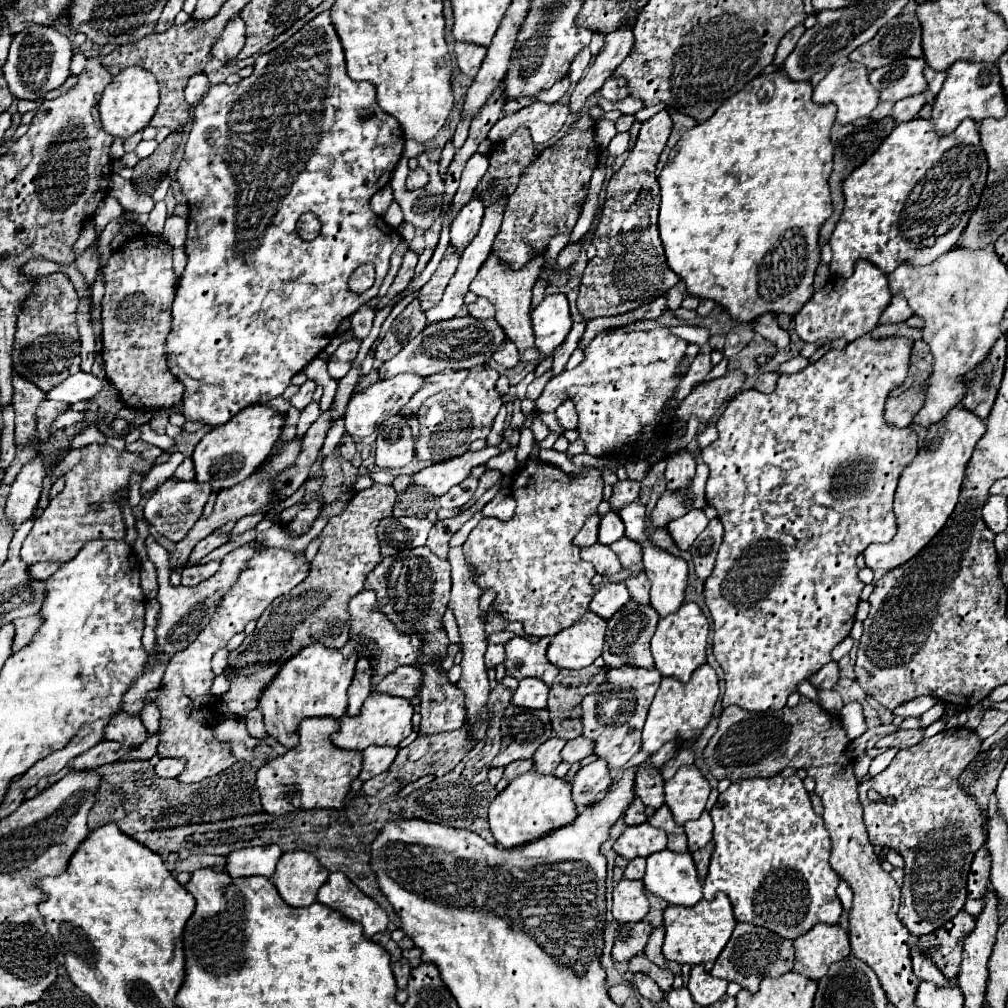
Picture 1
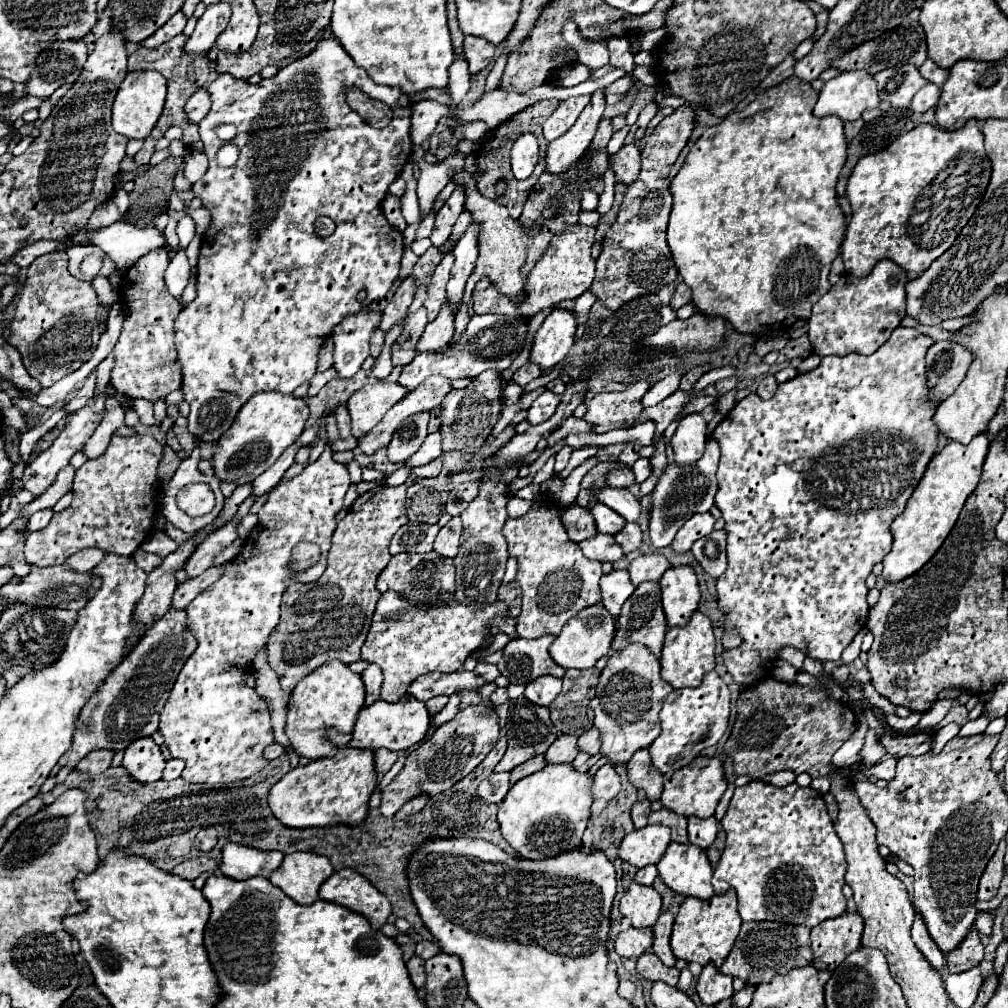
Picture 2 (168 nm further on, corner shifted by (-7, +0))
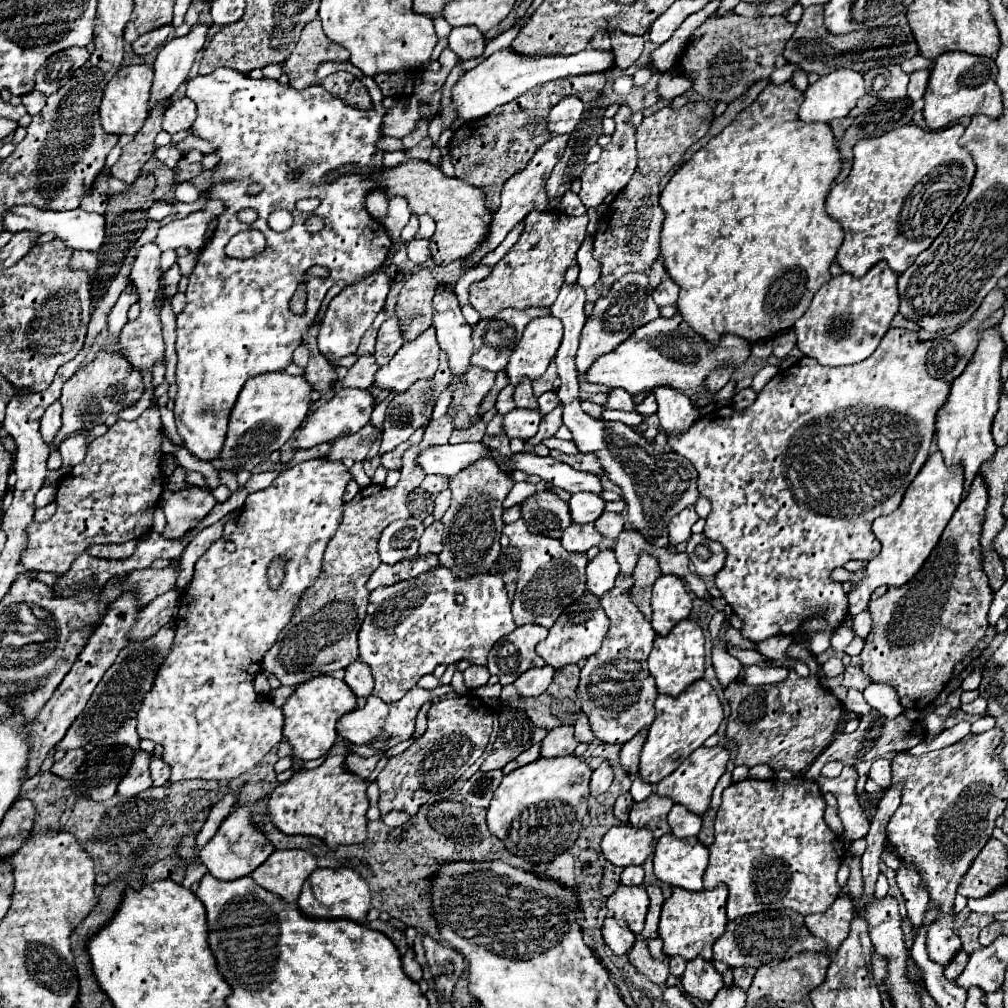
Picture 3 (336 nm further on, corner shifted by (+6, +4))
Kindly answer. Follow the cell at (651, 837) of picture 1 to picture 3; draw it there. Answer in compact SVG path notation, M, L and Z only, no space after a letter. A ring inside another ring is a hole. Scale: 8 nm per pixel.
M631 824L613 826L601 840L605 858L615 866L639 866L653 854L653 834Z

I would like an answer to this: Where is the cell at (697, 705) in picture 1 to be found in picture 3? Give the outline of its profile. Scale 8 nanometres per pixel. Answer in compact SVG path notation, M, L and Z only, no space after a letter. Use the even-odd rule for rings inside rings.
M703 678L693 682L679 696L659 694L655 700L655 710L657 710L657 716L649 728L649 736L641 750L641 762L639 762L641 780L649 784L655 784L661 778L669 776L671 770L675 770L675 766L679 766L693 750L697 750L711 734L717 732L723 720L721 702L713 686Z

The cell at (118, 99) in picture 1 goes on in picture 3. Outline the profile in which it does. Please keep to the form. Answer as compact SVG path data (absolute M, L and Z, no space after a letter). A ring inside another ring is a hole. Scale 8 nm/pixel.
M131 64L131 66L123 66L107 84L103 100L101 100L101 108L99 108L99 116L101 116L101 126L105 132L111 134L131 134L135 136L145 120L147 120L147 112L149 112L149 96L151 96L151 82L153 82L153 66L145 66L145 64Z

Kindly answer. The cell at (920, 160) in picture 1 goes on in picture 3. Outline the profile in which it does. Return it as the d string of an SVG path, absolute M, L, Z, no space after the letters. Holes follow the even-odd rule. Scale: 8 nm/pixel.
M905 124L879 138L859 140L853 146L855 158L849 176L827 196L827 214L831 214L831 218L835 218L845 232L845 240L837 252L837 264L845 272L859 278L879 260L887 260L889 268L901 274L923 250L931 246L931 242L941 234L945 224L965 200L973 182L973 158L963 146L959 146L963 132L965 128L961 124L941 130L923 130L917 124Z

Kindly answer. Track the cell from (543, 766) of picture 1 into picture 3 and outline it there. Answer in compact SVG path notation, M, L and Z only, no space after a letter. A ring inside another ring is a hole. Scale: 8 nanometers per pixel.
M559 726L553 728L541 742L541 756L543 758L557 758L567 756L575 750L579 742L573 738L573 726Z

